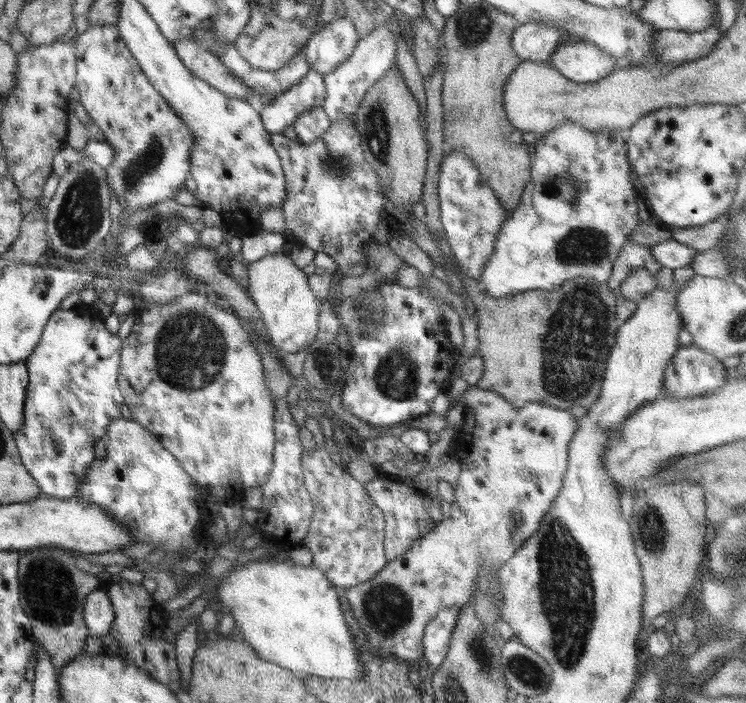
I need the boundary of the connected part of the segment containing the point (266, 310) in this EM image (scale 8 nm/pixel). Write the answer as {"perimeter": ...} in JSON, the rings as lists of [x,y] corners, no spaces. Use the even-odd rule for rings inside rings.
{"perimeter":[[[288,251],[270,254],[250,263],[248,274],[246,292],[262,316],[274,348],[292,354],[315,346],[322,302],[310,291],[309,276],[292,262]]]}

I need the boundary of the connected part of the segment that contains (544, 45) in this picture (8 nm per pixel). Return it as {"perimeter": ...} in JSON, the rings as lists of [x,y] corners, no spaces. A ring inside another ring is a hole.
{"perimeter":[[[525,23],[515,28],[510,43],[521,61],[548,62],[562,38],[570,39],[558,28],[543,23]]]}

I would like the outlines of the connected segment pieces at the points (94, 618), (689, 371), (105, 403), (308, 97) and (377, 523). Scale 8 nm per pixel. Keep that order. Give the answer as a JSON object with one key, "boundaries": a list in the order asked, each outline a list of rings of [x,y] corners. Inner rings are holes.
{"boundaries":[[[[97,588],[84,599],[84,620],[89,635],[109,633],[114,620],[114,608],[106,589]]],[[[699,346],[678,348],[664,372],[664,397],[682,399],[712,393],[728,380],[729,368]]],[[[55,310],[47,320],[38,346],[28,356],[29,383],[24,402],[24,424],[13,433],[21,462],[37,482],[43,496],[76,499],[82,475],[94,461],[94,444],[104,439],[108,425],[120,418],[124,398],[118,386],[122,339],[106,330],[104,318],[92,310]]],[[[309,70],[299,84],[264,105],[259,114],[266,132],[278,134],[294,124],[304,111],[322,106],[325,100],[323,75]]],[[[316,445],[314,449],[307,451],[303,449],[302,457],[302,472],[304,487],[308,492],[308,495],[311,497],[311,502],[313,505],[313,516],[311,517],[311,524],[309,525],[308,535],[305,537],[303,542],[304,546],[308,547],[312,551],[314,557],[313,566],[318,568],[335,586],[340,586],[342,588],[350,588],[350,586],[358,586],[362,582],[368,582],[370,578],[374,578],[385,565],[389,564],[389,561],[386,559],[385,549],[383,547],[385,539],[385,517],[381,512],[381,509],[369,498],[367,491],[364,488],[364,484],[358,482],[350,473],[346,471],[346,468],[339,463],[338,459],[332,456],[328,451],[326,451],[325,446]]]]}

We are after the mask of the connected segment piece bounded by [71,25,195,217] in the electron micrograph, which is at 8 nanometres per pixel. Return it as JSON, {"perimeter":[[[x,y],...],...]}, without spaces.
{"perimeter":[[[97,25],[89,27],[77,40],[71,40],[75,46],[76,79],[75,88],[80,94],[79,103],[91,115],[100,132],[112,147],[113,158],[105,168],[107,182],[116,194],[122,212],[126,208],[126,216],[132,216],[140,210],[148,210],[157,202],[172,200],[180,190],[184,189],[184,180],[190,172],[191,155],[195,146],[194,133],[188,129],[184,119],[170,109],[168,101],[157,92],[150,80],[142,73],[124,40],[120,37],[115,25]]]}

